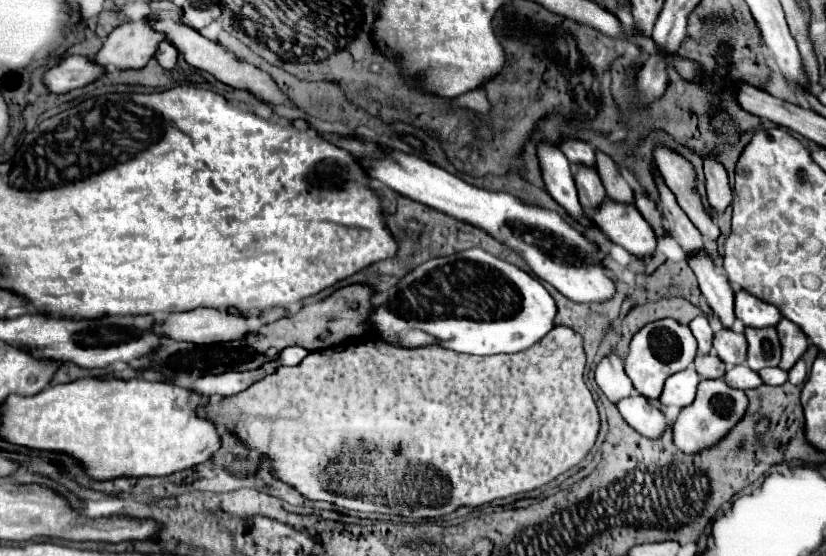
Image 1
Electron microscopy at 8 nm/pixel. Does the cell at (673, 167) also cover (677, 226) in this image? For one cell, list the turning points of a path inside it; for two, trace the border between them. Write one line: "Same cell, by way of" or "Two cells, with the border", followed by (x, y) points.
Two cells, with the border (655, 163), (664, 177), (664, 182), (676, 195), (680, 208), (688, 215), (689, 221), (692, 221), (692, 224), (700, 231), (704, 240)

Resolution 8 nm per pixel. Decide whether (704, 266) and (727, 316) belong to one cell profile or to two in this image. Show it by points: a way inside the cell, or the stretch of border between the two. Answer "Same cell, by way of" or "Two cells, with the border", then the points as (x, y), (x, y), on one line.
Same cell, by way of (725, 301)

